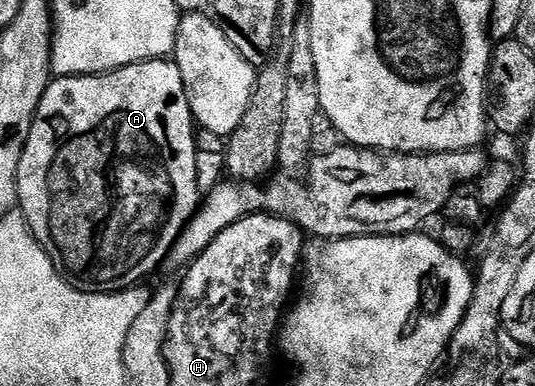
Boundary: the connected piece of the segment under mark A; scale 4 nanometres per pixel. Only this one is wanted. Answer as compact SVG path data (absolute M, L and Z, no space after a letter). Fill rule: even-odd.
M171 58L147 59L144 63L131 63L119 67L116 71L106 71L103 75L69 75L51 80L36 110L36 116L30 129L30 137L24 146L22 161L18 161L18 177L16 178L16 198L19 210L24 213L32 235L42 245L42 249L50 257L56 272L72 287L79 291L99 291L115 293L126 291L141 282L143 275L148 275L156 266L163 264L176 243L176 238L184 231L184 227L196 214L202 202L200 191L200 171L196 168L198 152L196 150L197 132L194 128L192 110L186 97L186 89L182 85L182 73L178 73L178 65Z

